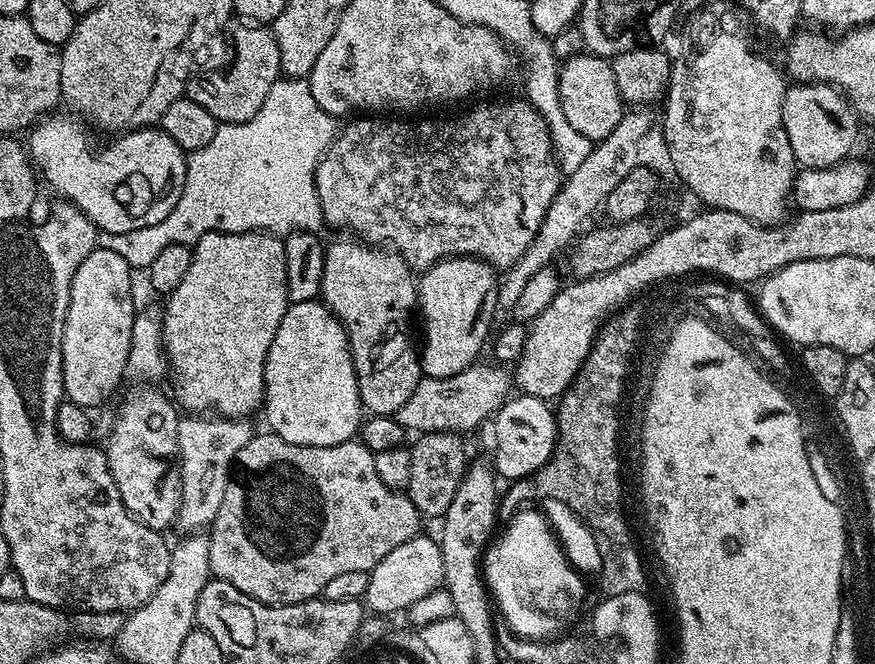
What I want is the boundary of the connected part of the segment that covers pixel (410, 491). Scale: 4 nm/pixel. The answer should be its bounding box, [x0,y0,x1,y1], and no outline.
[406,432,466,518]

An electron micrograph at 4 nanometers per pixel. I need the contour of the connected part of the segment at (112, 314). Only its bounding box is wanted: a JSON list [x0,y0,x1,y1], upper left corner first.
[62,248,138,409]

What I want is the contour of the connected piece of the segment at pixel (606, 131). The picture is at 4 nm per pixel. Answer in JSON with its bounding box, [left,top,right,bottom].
[558,54,626,142]

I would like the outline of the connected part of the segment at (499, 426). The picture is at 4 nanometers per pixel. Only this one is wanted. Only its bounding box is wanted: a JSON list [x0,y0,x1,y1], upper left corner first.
[491,394,556,482]

